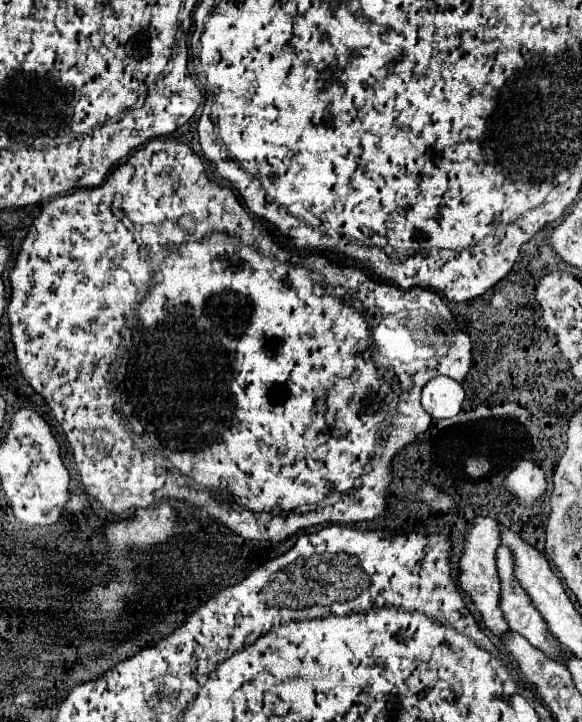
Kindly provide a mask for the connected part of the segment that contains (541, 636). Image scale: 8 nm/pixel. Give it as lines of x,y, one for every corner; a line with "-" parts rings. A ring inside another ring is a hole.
505,546
497,548
495,554
495,564
497,564
497,574
501,580
501,594
499,594
499,608
503,612
505,622
509,624
509,628
513,632
519,632
521,636
525,636
527,640
531,640
531,644
539,650
543,650
547,656
551,656
553,660
557,660
557,648
561,648
561,644
555,644
555,638
549,634
545,620
541,618
541,614
533,608
527,592
521,588
521,584
517,582
517,578
513,576
513,558
509,556
509,550

